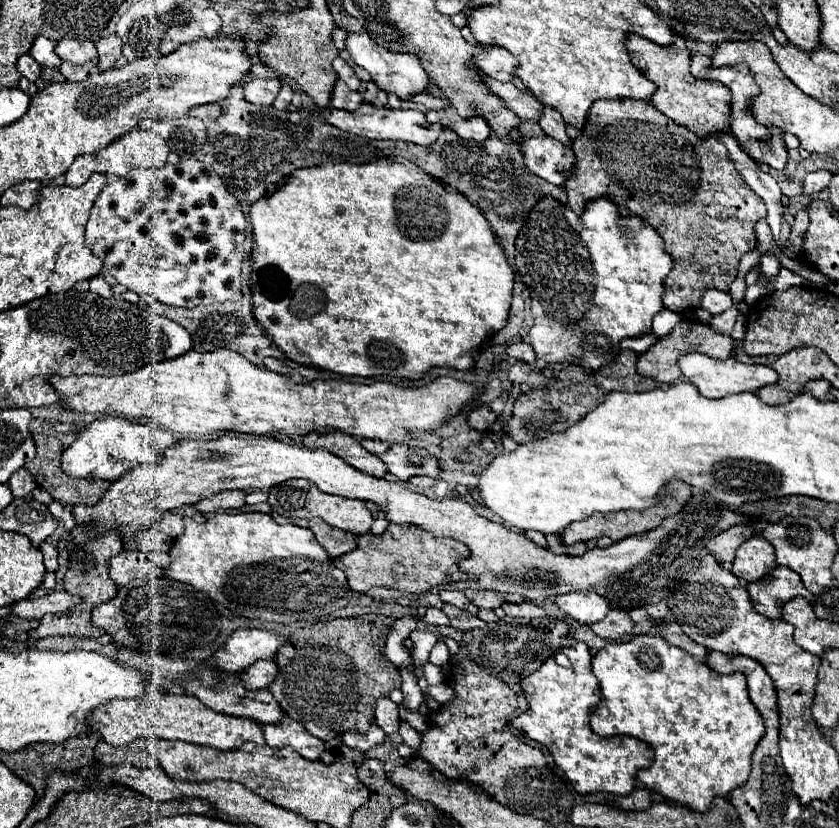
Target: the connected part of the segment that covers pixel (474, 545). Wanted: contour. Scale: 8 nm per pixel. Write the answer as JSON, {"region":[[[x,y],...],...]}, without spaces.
{"region":[[[223,435],[219,439],[203,439],[203,441],[177,439],[177,443],[165,451],[165,457],[161,463],[141,465],[141,467],[135,467],[133,471],[127,471],[123,477],[119,477],[117,481],[113,481],[109,485],[109,489],[105,491],[105,495],[101,497],[101,501],[97,505],[93,505],[93,507],[77,505],[73,509],[73,517],[79,525],[93,523],[99,533],[117,531],[117,535],[123,539],[123,545],[127,547],[127,543],[131,539],[135,539],[137,533],[145,533],[145,531],[153,529],[165,511],[173,511],[173,509],[183,507],[183,505],[195,505],[201,499],[211,497],[211,495],[225,491],[225,489],[239,489],[239,491],[255,489],[255,491],[259,491],[259,489],[275,487],[275,485],[289,481],[289,479],[295,479],[295,477],[309,479],[323,493],[329,493],[329,495],[339,495],[339,497],[359,499],[359,501],[373,501],[385,511],[385,515],[391,523],[397,523],[403,527],[413,525],[413,527],[419,527],[423,531],[429,531],[435,537],[453,537],[453,539],[465,543],[471,549],[471,555],[461,561],[461,569],[471,571],[471,575],[477,577],[477,581],[483,589],[493,589],[493,591],[503,591],[503,593],[519,593],[527,601],[543,601],[547,597],[557,597],[561,593],[573,593],[573,591],[593,591],[593,593],[605,597],[613,609],[623,609],[623,611],[631,611],[637,607],[649,609],[649,607],[659,605],[661,601],[665,603],[667,597],[671,595],[671,589],[679,589],[679,585],[691,577],[691,573],[695,571],[709,539],[713,539],[715,535],[719,535],[721,531],[725,531],[733,525],[741,525],[741,523],[747,523],[751,519],[749,515],[735,513],[723,505],[717,505],[715,501],[701,501],[689,509],[683,509],[681,513],[677,513],[673,517],[667,517],[657,529],[651,529],[651,531],[641,533],[641,535],[625,537],[625,539],[621,539],[621,541],[617,541],[605,549],[595,547],[593,551],[587,551],[581,557],[553,555],[549,549],[537,547],[525,535],[511,531],[501,523],[493,523],[493,521],[481,517],[465,501],[429,499],[421,493],[415,493],[415,491],[401,487],[399,483],[389,483],[385,479],[377,479],[373,475],[357,471],[355,467],[345,463],[341,457],[333,457],[329,451],[321,451],[321,449],[311,451],[311,449],[295,447],[295,445],[281,443],[281,441],[275,441],[269,437],[253,437],[253,435]]]}

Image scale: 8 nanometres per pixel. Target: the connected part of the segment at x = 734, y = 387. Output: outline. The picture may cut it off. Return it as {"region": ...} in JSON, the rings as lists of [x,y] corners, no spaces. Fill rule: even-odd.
{"region":[[[689,353],[689,355],[683,355],[679,359],[679,367],[685,375],[687,381],[691,381],[699,393],[703,397],[709,397],[709,399],[719,399],[719,397],[725,397],[729,393],[745,393],[745,391],[757,391],[761,387],[767,387],[767,385],[775,385],[779,375],[777,371],[773,371],[771,367],[767,365],[745,365],[745,363],[739,363],[735,359],[725,359],[725,361],[719,361],[719,359],[709,359],[707,355],[701,355],[701,353]]]}

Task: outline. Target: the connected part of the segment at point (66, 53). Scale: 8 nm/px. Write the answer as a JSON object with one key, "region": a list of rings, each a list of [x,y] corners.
{"region":[[[61,39],[57,43],[57,55],[61,55],[61,59],[65,61],[71,61],[73,65],[85,65],[87,61],[97,61],[97,49],[91,41]]]}

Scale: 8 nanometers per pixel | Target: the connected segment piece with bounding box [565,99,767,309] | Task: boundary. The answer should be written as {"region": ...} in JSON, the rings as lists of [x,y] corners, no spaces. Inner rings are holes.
{"region":[[[625,99],[625,101],[597,101],[593,103],[591,111],[589,111],[589,121],[583,129],[583,137],[575,139],[573,141],[573,153],[577,157],[577,171],[567,179],[565,183],[565,191],[567,191],[567,197],[569,197],[569,207],[575,211],[575,213],[583,213],[585,211],[585,203],[589,201],[589,195],[617,195],[617,191],[625,191],[625,195],[637,195],[637,199],[653,199],[653,207],[649,207],[649,225],[655,225],[655,229],[659,229],[659,237],[665,241],[665,249],[667,253],[673,257],[673,271],[671,275],[667,277],[667,283],[665,283],[665,295],[663,295],[663,303],[665,307],[669,309],[697,309],[699,307],[699,299],[701,299],[701,291],[703,289],[721,289],[721,291],[729,291],[731,283],[735,281],[737,273],[739,273],[739,261],[741,257],[751,251],[755,245],[757,245],[757,239],[755,239],[755,223],[759,219],[763,219],[767,215],[765,211],[765,203],[759,195],[755,195],[751,191],[751,187],[743,181],[743,177],[735,171],[731,159],[729,159],[729,151],[727,147],[717,139],[717,137],[709,137],[705,141],[699,141],[697,135],[693,135],[693,131],[673,123],[669,117],[665,117],[661,111],[657,111],[651,103],[645,103],[645,101],[633,101],[633,99]]]}

